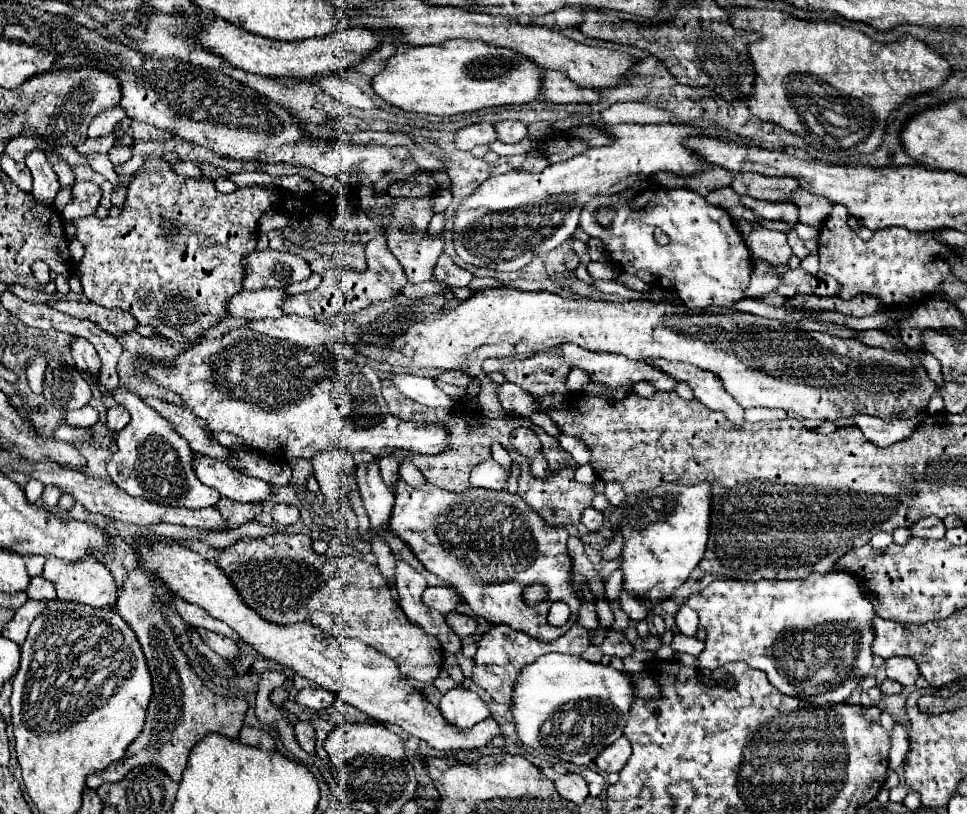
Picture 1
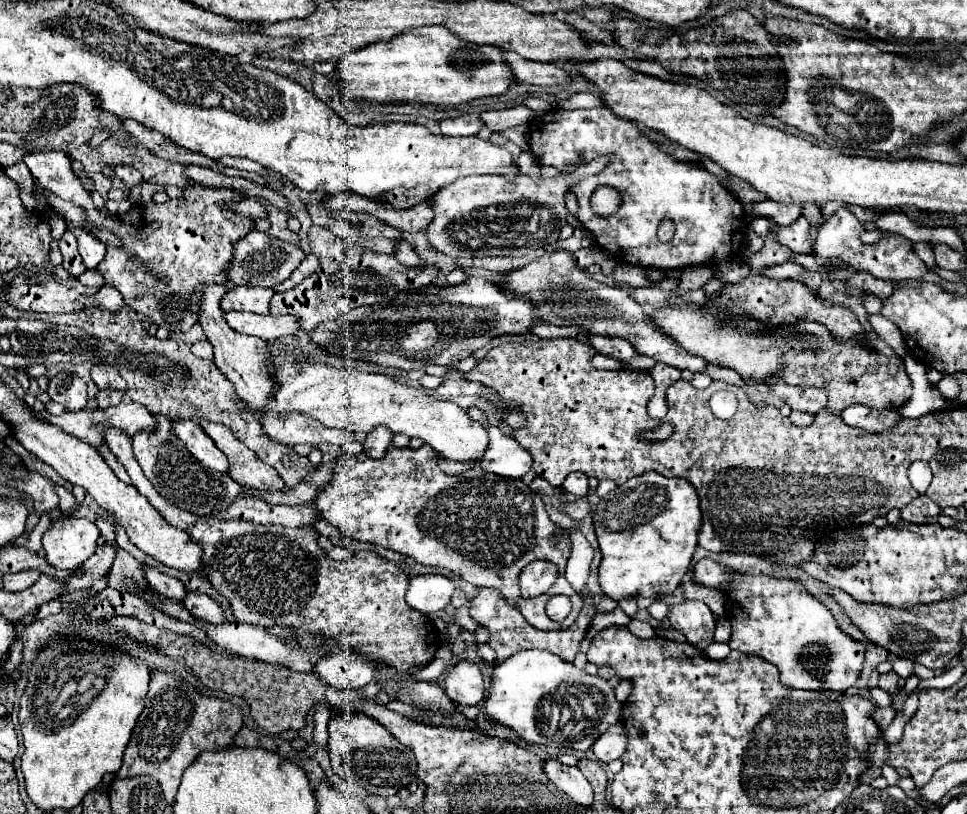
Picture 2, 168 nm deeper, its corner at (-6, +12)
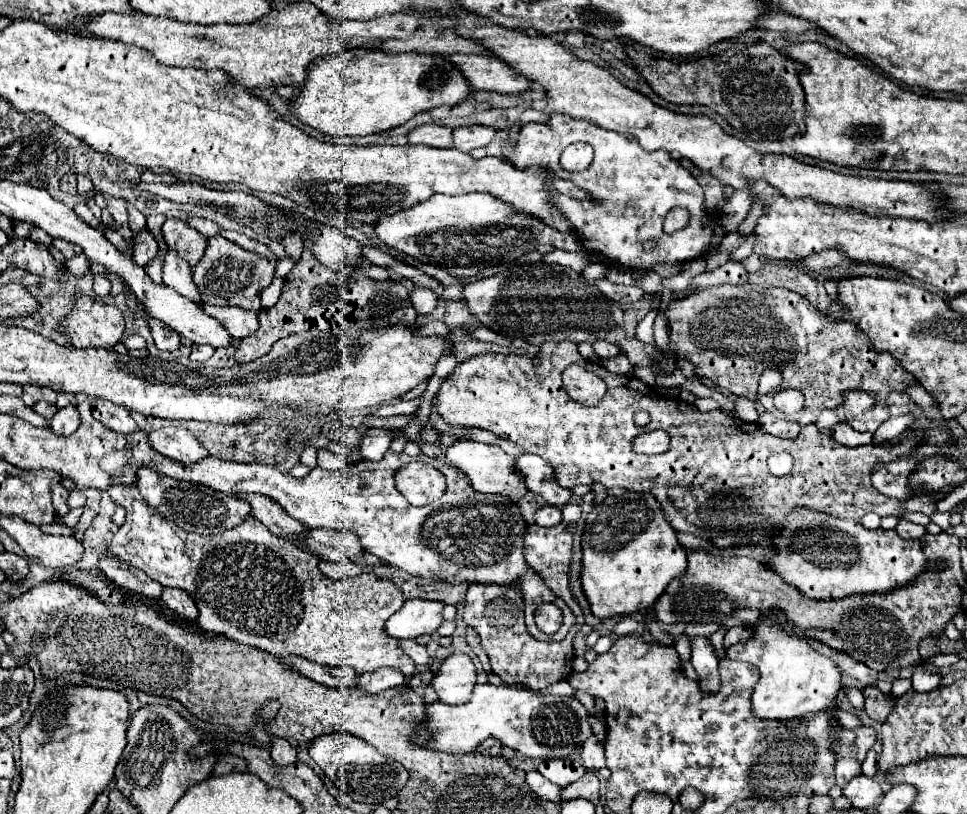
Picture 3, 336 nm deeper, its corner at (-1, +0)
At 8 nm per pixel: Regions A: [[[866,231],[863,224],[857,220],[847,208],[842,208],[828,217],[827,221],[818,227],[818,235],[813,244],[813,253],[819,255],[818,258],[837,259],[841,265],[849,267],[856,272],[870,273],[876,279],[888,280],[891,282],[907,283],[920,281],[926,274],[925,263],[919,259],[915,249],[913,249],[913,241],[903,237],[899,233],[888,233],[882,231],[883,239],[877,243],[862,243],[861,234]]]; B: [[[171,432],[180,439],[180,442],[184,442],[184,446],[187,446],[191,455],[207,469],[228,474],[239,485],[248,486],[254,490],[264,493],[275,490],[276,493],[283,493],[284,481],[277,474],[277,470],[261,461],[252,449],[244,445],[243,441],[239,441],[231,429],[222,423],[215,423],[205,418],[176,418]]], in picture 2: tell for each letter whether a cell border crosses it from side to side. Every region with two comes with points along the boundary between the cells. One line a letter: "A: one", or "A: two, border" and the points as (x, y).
A: one
B: two, border (195, 419), (202, 430), (226, 456), (229, 464), (227, 468), (228, 473)

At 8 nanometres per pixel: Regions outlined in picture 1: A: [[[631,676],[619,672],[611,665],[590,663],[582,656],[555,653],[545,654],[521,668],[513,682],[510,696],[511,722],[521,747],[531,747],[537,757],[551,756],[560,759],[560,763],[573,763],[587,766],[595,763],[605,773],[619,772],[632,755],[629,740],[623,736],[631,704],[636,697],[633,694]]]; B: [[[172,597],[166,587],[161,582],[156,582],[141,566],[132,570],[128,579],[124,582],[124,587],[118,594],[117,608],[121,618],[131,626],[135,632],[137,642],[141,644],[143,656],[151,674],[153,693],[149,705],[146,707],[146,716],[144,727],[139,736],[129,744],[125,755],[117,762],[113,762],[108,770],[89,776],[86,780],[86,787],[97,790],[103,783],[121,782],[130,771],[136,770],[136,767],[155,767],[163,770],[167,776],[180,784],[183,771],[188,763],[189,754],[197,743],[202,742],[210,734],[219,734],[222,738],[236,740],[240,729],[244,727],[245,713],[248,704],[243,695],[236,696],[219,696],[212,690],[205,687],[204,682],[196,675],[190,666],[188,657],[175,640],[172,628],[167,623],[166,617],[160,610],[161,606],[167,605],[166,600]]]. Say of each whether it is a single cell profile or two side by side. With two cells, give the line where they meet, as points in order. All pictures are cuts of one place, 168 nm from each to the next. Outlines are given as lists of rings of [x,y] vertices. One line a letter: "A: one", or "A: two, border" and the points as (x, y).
A: two, border (622, 736), (611, 742), (594, 761)
B: one

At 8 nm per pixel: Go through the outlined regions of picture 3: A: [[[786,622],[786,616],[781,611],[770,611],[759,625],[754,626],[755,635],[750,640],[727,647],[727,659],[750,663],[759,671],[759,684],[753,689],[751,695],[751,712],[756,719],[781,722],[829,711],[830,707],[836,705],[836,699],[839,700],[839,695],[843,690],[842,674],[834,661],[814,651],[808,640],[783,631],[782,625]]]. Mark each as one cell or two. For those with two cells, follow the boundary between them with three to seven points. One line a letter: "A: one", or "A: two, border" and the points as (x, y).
A: one

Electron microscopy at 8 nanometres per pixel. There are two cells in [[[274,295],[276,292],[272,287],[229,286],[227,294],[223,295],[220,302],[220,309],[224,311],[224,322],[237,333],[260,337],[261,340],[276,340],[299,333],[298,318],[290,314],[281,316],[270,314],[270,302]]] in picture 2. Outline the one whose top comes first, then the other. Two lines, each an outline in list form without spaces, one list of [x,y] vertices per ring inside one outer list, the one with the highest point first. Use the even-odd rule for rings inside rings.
[[[229,286],[227,294],[221,299],[220,309],[224,312],[270,313],[270,302],[274,295],[276,292],[272,287]]]
[[[249,311],[224,312],[224,322],[237,333],[260,337],[261,340],[276,340],[300,331],[300,320],[285,314],[255,314]]]

